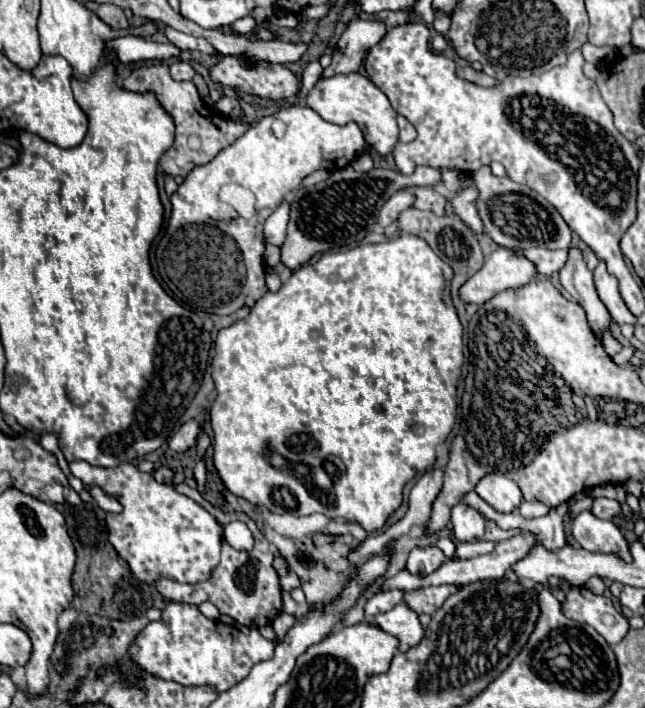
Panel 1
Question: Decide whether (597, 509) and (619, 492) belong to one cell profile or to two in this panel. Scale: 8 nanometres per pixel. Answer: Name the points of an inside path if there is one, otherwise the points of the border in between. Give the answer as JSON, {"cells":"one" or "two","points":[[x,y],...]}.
{"cells":"two","points":[[593,499],[614,499],[615,501],[618,501],[621,504]]}

